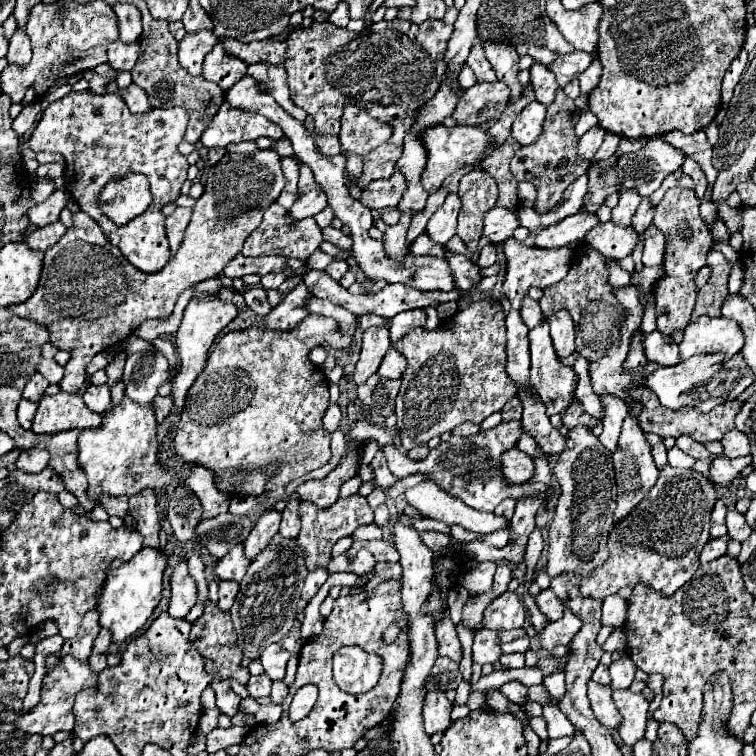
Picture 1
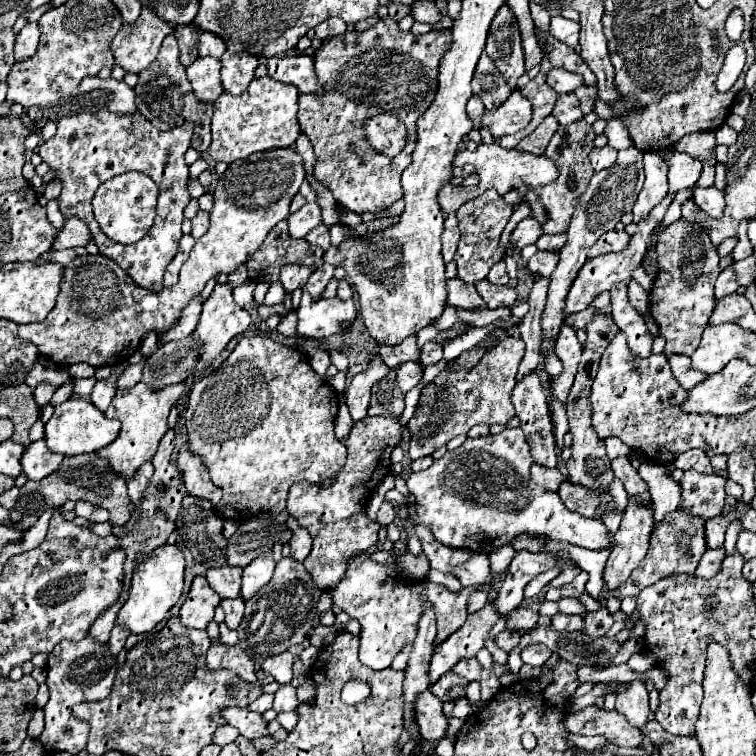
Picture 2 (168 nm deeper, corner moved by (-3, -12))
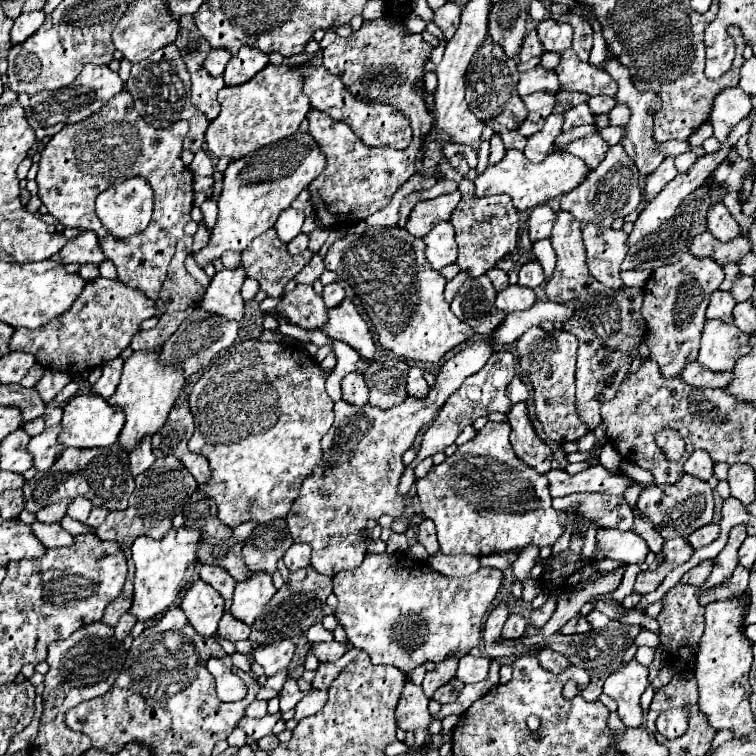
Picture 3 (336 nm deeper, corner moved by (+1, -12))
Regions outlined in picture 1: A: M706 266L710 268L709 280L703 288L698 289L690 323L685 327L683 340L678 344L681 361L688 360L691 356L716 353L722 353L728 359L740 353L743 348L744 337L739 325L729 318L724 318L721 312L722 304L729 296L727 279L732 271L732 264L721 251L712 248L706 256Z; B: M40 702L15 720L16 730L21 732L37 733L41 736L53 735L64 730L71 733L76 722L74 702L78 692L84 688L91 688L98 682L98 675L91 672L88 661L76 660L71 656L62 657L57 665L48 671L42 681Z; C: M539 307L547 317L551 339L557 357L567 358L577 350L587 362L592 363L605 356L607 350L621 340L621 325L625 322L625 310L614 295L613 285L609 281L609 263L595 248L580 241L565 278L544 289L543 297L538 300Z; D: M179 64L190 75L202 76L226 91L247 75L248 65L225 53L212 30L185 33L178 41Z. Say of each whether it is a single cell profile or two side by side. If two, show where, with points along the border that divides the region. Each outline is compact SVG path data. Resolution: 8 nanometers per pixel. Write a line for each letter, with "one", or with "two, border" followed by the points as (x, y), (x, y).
A: two, border (721, 316), (703, 314), (690, 322)
B: one
C: two, border (547, 317), (552, 312), (562, 308), (568, 312), (572, 317), (575, 330), (576, 349)
D: two, border (218, 43), (204, 56), (200, 75)

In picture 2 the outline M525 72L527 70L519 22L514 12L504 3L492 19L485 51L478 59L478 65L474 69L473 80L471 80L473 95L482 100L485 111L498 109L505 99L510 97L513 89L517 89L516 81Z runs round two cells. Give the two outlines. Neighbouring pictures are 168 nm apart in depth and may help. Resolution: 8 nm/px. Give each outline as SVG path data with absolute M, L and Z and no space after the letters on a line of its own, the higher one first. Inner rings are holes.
M505 3L492 19L485 52L492 58L497 71L504 75L509 87L517 89L516 81L527 70L519 22Z
M483 51L478 59L478 65L474 69L471 80L473 95L482 100L485 111L493 111L503 104L513 92L508 81L497 71L490 55Z

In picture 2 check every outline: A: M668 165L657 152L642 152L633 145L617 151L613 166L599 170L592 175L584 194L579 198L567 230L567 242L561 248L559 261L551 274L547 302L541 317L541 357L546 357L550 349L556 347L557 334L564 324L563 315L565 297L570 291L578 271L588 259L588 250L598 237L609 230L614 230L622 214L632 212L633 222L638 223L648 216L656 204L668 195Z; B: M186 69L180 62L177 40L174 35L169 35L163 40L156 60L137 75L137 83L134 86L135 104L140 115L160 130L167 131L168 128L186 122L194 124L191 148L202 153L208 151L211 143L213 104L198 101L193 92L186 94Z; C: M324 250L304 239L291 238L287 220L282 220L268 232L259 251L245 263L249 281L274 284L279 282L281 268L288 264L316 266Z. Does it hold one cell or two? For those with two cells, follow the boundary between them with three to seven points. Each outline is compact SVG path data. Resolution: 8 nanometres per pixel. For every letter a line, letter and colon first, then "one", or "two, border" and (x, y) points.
A: two, border (644, 152), (642, 157), (644, 181), (631, 211)
B: one
C: one

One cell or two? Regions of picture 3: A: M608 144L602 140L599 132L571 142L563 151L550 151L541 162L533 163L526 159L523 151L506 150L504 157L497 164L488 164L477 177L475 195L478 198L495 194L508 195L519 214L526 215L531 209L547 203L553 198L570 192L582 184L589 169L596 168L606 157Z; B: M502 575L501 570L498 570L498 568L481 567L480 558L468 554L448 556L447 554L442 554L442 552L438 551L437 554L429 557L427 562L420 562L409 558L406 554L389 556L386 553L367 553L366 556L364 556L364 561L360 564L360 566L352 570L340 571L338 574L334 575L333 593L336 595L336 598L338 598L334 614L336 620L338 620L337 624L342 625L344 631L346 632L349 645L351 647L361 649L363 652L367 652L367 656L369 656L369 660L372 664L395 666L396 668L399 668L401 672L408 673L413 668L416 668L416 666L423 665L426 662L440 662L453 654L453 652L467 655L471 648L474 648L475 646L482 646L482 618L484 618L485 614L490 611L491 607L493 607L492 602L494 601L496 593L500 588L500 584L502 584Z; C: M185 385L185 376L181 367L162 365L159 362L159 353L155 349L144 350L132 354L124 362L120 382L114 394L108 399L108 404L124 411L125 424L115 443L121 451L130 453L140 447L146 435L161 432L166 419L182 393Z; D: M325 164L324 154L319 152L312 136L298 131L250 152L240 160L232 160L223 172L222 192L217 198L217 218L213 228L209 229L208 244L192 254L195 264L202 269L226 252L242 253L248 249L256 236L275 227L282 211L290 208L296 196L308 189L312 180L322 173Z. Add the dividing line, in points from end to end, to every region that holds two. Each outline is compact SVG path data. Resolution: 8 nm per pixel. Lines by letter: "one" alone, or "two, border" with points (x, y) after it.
A: two, border (564, 150), (579, 157), (589, 168)
B: two, border (426, 562), (442, 575), (453, 578), (464, 577), (480, 568)
C: one
D: one

